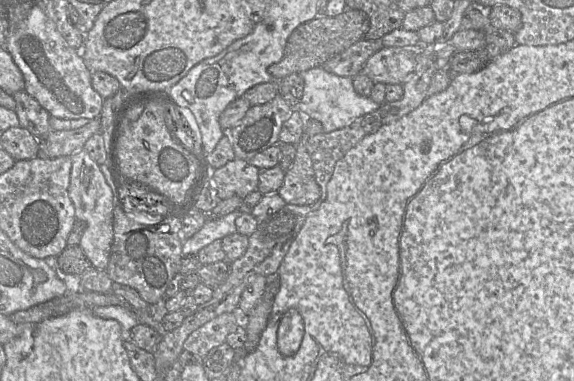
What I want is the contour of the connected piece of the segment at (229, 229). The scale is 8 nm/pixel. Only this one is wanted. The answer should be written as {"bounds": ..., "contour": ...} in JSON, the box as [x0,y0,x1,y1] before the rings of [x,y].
{"bounds":[182,210,241,255],"contour":[[[235,210],[221,218],[207,221],[203,227],[192,237],[183,242],[182,254],[197,255],[197,253],[206,245],[215,240],[221,240],[223,237],[237,232],[235,220],[241,215],[241,211]]]}

